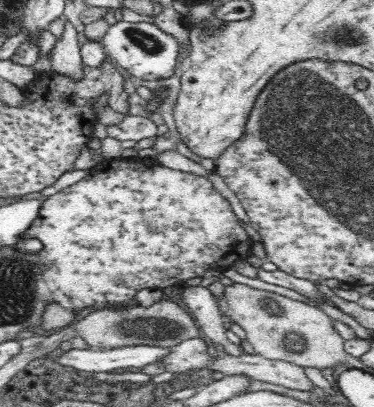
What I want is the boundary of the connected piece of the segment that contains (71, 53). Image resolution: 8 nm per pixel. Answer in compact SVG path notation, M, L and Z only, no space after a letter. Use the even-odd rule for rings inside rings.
M68 21L64 31L56 42L52 57L52 72L62 74L71 80L81 80L83 73L83 59L80 54L83 38Z

